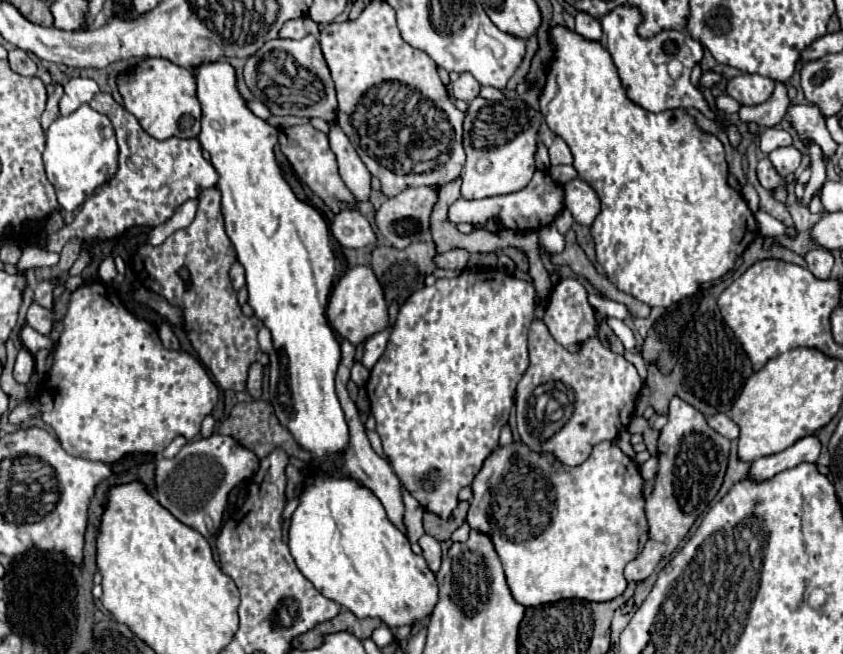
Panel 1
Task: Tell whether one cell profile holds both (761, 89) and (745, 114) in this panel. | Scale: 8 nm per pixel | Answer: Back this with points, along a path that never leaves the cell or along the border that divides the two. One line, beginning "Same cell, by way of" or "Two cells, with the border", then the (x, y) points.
Two cells, with the border (742, 105), (758, 106), (759, 104), (763, 104), (763, 102), (766, 102), (773, 95), (776, 83)

